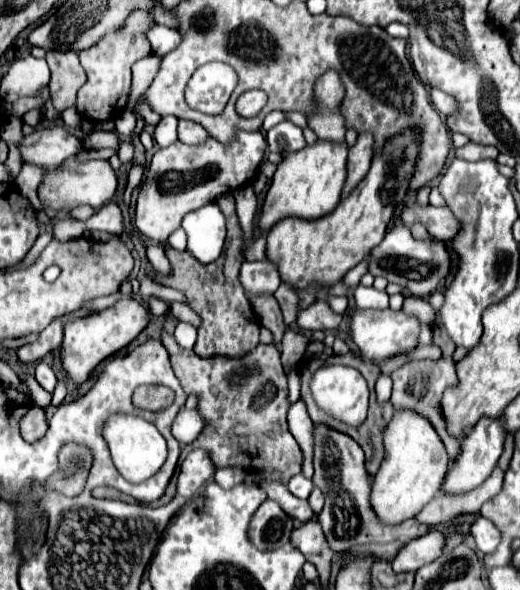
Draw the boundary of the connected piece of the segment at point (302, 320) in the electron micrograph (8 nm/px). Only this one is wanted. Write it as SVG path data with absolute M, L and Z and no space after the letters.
M317 299L305 309L305 313L299 313L297 323L309 331L333 331L339 327L341 315L333 313L323 299Z

